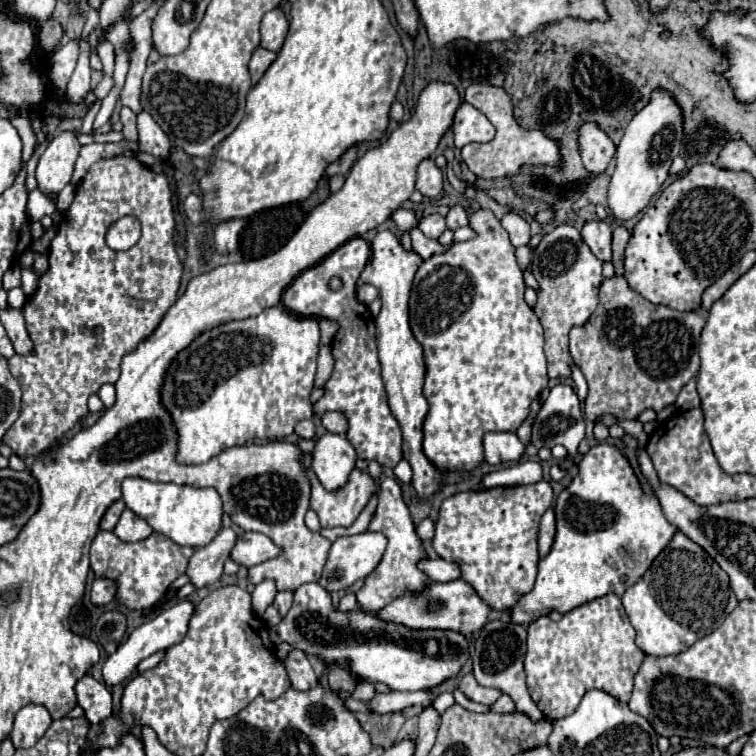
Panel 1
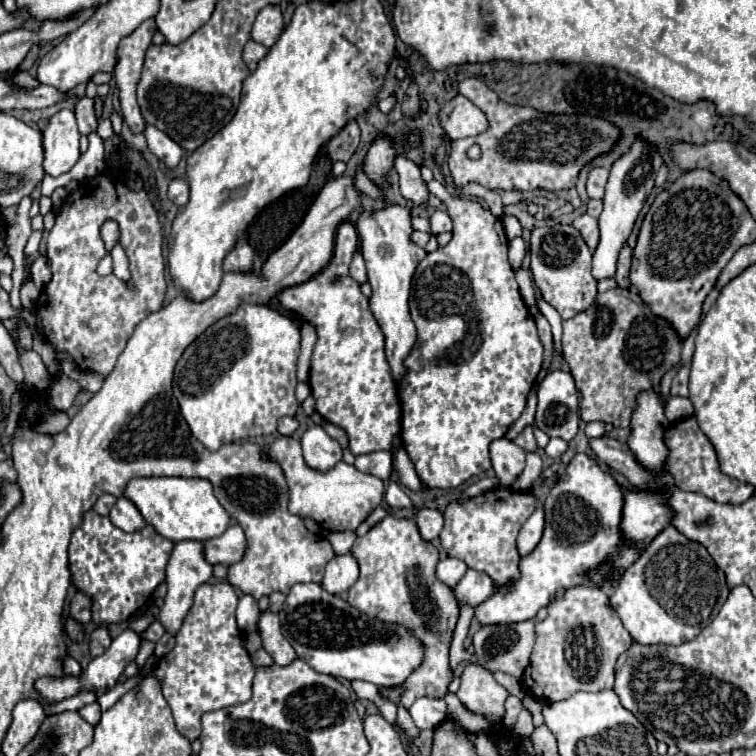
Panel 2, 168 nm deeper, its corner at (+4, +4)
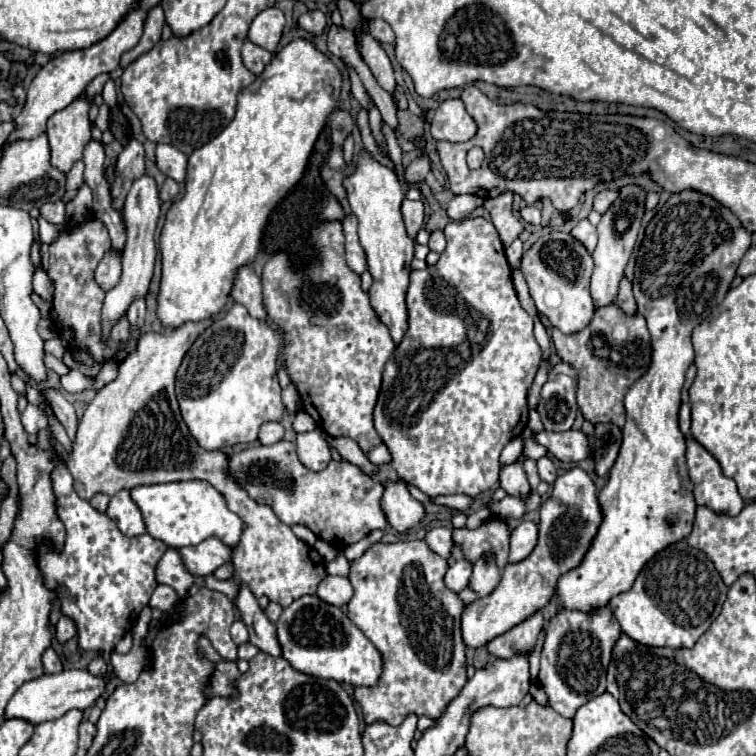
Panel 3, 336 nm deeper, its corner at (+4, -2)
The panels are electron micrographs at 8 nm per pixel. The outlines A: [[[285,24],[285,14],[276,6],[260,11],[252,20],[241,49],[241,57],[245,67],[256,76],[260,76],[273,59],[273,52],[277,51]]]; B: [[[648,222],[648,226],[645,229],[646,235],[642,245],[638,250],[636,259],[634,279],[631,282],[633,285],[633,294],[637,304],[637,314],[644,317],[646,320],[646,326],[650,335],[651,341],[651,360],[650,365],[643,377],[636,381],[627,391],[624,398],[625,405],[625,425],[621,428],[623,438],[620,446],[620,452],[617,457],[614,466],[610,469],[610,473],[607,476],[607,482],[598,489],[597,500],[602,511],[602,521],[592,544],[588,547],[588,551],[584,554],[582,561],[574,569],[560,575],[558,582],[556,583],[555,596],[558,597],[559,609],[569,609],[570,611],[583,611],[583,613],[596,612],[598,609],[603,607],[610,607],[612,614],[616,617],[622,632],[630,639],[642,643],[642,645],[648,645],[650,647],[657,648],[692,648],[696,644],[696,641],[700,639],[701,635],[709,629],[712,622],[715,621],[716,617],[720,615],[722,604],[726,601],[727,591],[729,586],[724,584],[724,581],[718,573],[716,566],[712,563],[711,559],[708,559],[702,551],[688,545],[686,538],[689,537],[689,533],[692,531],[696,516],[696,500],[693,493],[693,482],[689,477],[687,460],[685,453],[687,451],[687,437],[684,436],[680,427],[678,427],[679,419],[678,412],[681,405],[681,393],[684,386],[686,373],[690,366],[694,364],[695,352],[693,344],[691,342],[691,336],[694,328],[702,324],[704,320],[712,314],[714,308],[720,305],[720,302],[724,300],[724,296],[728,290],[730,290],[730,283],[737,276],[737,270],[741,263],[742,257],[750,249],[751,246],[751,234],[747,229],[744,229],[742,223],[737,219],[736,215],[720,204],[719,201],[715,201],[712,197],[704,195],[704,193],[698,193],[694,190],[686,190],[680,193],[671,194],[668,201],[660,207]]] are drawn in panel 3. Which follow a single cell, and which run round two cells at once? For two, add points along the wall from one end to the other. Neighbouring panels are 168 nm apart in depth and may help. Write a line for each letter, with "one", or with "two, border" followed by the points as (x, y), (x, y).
A: two, border (247, 39), (260, 46), (272, 52)
B: two, border (684, 540), (661, 548), (640, 569), (631, 586), (616, 594), (608, 605)

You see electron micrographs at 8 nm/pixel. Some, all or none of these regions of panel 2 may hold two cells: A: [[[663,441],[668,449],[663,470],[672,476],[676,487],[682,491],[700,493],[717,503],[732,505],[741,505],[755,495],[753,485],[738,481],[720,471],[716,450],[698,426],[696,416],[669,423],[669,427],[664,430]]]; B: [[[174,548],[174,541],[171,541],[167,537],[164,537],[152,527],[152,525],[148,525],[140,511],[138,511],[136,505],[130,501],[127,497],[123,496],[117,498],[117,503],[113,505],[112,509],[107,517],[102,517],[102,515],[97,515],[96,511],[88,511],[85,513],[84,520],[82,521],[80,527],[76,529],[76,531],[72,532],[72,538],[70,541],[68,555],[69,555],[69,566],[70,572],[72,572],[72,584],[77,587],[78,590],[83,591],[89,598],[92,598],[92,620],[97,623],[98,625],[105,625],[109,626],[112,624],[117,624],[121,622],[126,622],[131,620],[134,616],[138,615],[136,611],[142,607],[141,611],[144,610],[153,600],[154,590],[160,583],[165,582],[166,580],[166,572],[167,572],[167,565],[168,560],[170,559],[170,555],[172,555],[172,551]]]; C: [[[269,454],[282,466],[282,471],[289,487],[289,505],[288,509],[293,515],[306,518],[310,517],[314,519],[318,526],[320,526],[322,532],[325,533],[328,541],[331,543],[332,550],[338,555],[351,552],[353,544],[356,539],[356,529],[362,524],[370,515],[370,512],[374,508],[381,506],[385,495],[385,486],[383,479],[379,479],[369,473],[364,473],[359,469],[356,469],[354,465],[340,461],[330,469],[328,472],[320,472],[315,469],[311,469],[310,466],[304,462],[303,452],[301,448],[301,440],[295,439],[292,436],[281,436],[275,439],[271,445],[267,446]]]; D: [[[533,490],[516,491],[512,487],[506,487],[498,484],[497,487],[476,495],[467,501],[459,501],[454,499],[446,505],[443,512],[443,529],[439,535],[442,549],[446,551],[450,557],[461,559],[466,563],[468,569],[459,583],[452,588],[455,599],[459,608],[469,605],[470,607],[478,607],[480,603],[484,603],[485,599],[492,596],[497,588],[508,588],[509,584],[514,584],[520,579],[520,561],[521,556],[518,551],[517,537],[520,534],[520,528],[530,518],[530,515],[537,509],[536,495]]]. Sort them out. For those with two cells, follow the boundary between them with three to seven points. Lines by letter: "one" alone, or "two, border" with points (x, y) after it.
A: one
B: two, border (107, 517), (125, 532), (139, 530), (146, 523)
C: two, border (354, 531), (345, 529), (327, 531), (325, 533)
D: two, border (468, 568), (484, 572), (496, 588)

